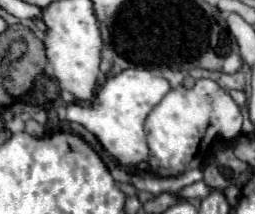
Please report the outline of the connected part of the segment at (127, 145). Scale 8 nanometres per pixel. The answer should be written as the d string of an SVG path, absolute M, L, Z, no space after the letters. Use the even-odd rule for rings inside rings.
M125 69L119 75L105 81L103 87L99 87L95 101L89 107L81 107L77 103L67 107L67 119L83 125L87 131L91 131L101 145L125 167L131 171L137 171L139 163L149 161L149 147L143 131L143 123L151 109L165 97L169 91L169 83L163 77L151 75L147 69Z

